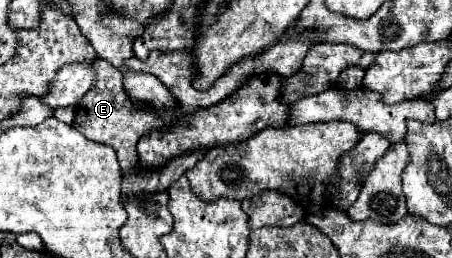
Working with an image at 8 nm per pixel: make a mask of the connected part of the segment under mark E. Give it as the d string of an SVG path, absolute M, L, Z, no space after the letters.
M96 59L94 71L98 75L96 83L84 95L84 99L80 99L80 103L76 105L74 127L80 133L84 133L88 139L110 145L116 151L120 167L122 167L122 191L128 191L128 193L156 191L156 189L164 191L172 181L182 177L190 167L194 167L200 159L204 159L204 155L196 155L196 151L192 151L192 155L176 155L176 159L172 159L172 163L168 163L164 171L152 171L148 175L140 175L140 171L136 171L136 143L140 141L140 135L148 135L152 127L160 127L160 119L156 119L156 115L148 111L136 111L136 107L128 101L128 95L124 95L122 75L120 71L116 71L116 67L112 67L112 63L104 59Z

